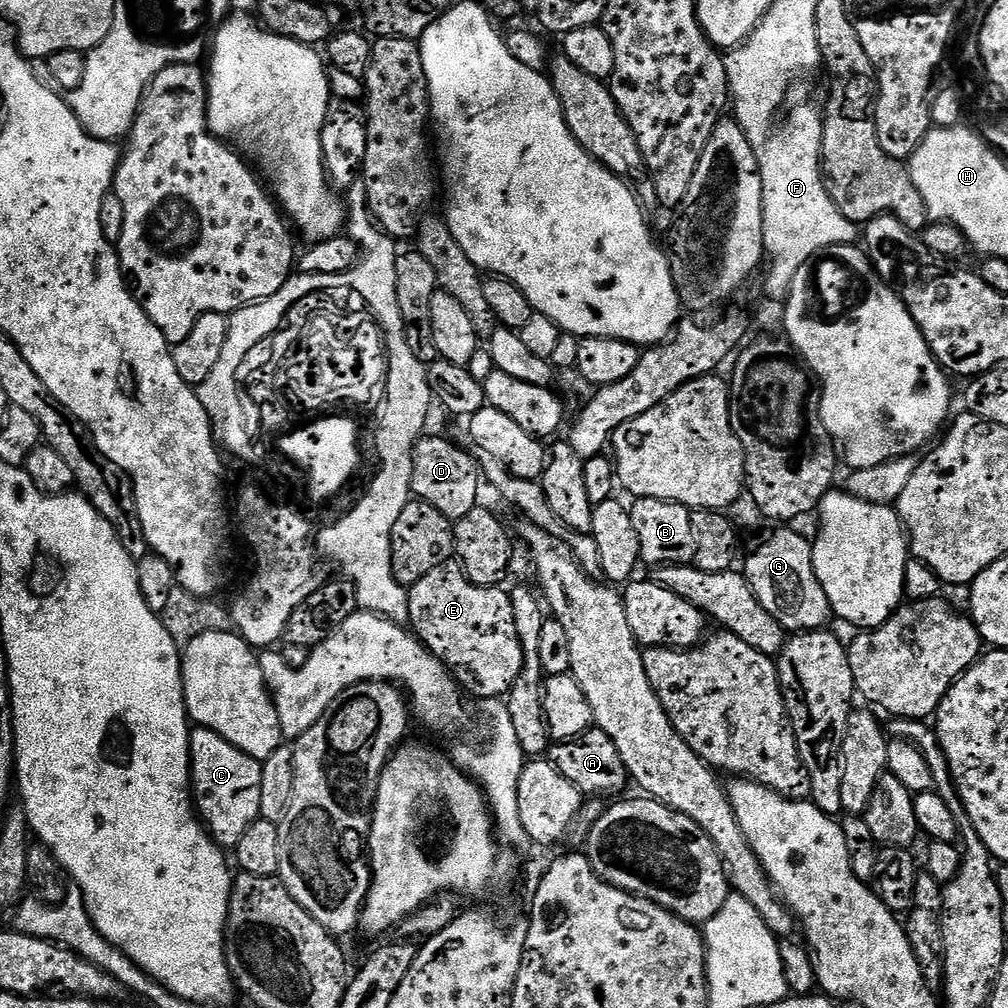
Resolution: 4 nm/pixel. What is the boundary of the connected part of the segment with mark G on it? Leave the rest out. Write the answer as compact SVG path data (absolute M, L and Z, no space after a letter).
M780 526L769 540L764 540L748 556L742 565L745 580L758 598L762 610L766 614L774 614L777 622L786 630L810 632L825 627L834 613L826 598L826 590L822 590L822 582L818 582L812 557L813 541L808 540L800 532L791 532L791 527Z

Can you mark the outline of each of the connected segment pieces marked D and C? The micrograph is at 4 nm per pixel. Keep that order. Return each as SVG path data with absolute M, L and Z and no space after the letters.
M425 434L412 451L412 496L434 506L445 518L453 522L466 518L470 510L481 503L482 475L471 454L459 444L444 436Z
M193 727L190 732L192 755L192 795L194 807L209 836L225 850L235 849L237 842L260 819L262 806L262 763L238 750L214 730Z

